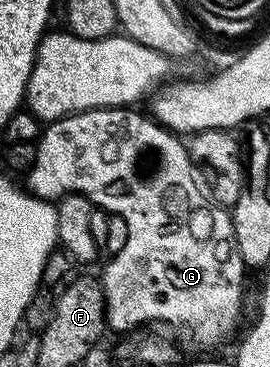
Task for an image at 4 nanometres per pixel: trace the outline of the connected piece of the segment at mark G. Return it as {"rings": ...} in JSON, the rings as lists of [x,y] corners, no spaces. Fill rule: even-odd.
{"rings":[[[99,108],[97,110],[79,110],[77,114],[67,114],[64,118],[58,118],[49,123],[41,131],[36,143],[38,151],[34,157],[34,163],[25,171],[25,185],[29,193],[36,198],[47,200],[61,200],[68,194],[82,194],[95,207],[101,208],[107,214],[119,214],[128,224],[128,240],[124,240],[124,248],[120,256],[111,257],[106,271],[100,274],[102,291],[106,297],[106,324],[111,331],[126,330],[122,332],[134,332],[139,328],[146,328],[149,322],[167,322],[170,326],[183,326],[186,330],[192,330],[200,343],[212,346],[220,341],[230,329],[238,322],[238,316],[242,308],[242,285],[246,282],[248,267],[242,261],[238,241],[234,235],[234,220],[229,213],[219,212],[212,203],[202,194],[198,187],[196,167],[191,159],[187,143],[172,130],[167,130],[160,122],[155,122],[153,117],[145,113],[137,114],[134,108]]]}

